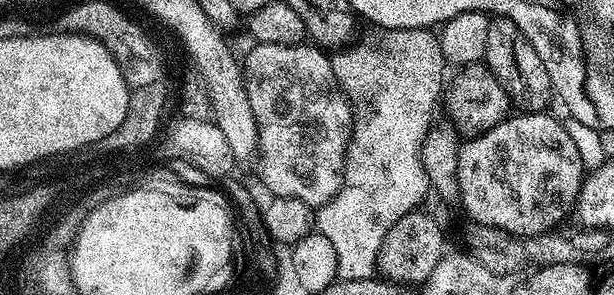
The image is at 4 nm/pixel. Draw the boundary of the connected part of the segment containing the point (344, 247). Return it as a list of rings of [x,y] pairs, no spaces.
[[[417,27],[395,31],[374,29],[371,32],[362,40],[359,38],[335,50],[330,61],[336,73],[336,81],[350,100],[352,126],[350,141],[346,144],[342,188],[336,197],[332,197],[332,201],[317,208],[316,231],[328,237],[328,241],[332,241],[332,249],[336,249],[338,279],[375,278],[377,254],[380,253],[385,235],[402,217],[413,212],[428,192],[426,170],[422,164],[422,143],[435,122],[434,106],[439,106],[444,94],[442,74],[448,71],[438,35],[433,30]]]

